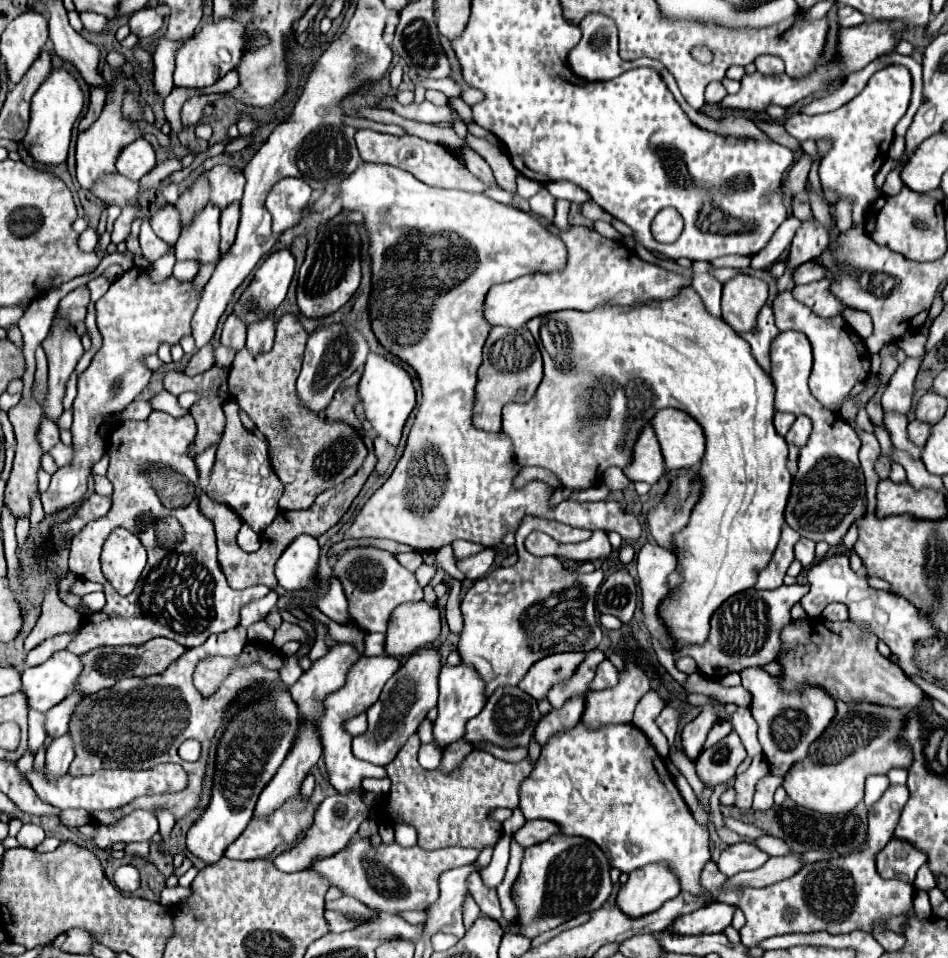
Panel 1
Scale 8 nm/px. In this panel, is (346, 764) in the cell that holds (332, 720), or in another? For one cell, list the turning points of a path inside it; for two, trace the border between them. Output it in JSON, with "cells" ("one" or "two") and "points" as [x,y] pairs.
{"cells":"one","points":[[336,744]]}

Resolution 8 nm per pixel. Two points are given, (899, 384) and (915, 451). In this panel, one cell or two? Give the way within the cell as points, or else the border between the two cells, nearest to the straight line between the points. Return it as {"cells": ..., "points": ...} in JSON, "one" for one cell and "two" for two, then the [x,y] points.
{"cells":"two","points":[[884,412],[893,411],[896,412],[898,415],[903,415],[907,417]]}

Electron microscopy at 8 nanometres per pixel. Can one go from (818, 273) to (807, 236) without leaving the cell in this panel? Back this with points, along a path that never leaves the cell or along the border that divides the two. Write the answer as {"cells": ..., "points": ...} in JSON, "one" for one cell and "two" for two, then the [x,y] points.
{"cells":"two","points":[[796,285],[796,279],[793,276],[796,269],[801,267],[801,264],[809,263],[814,259],[818,260]]}

